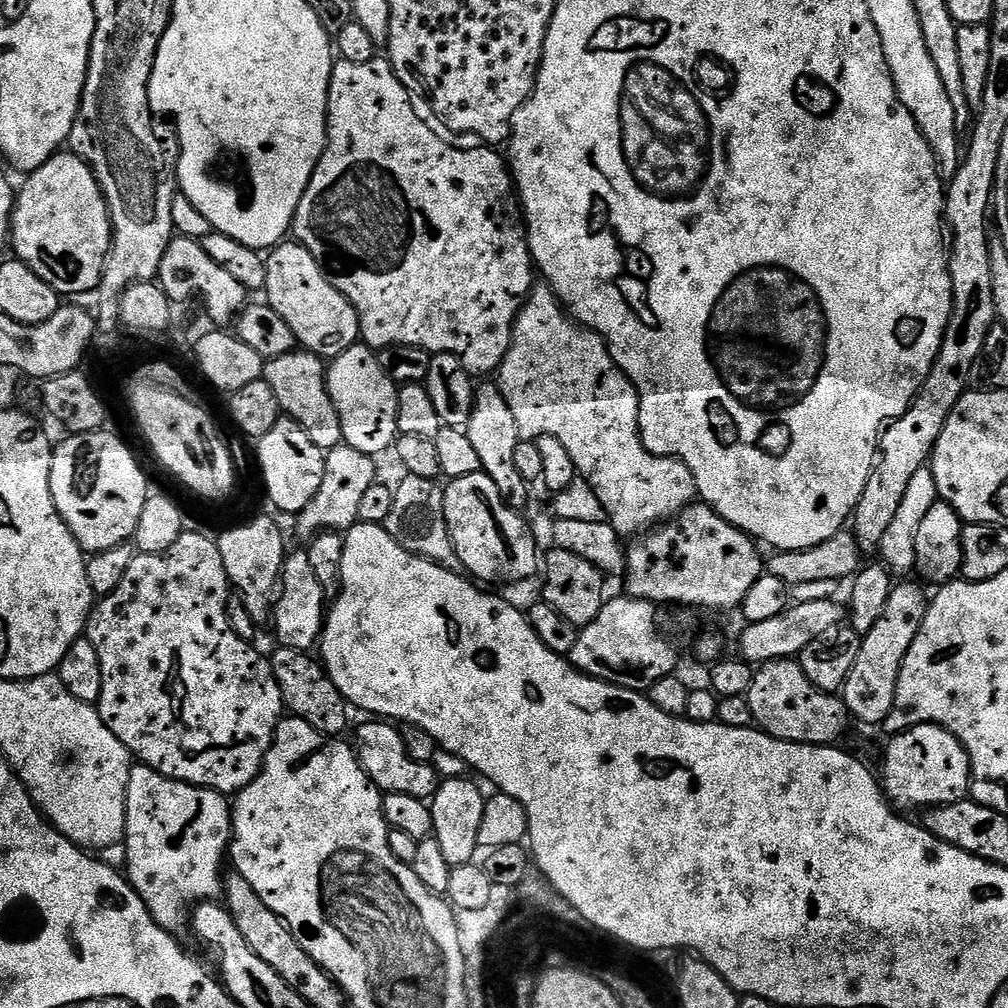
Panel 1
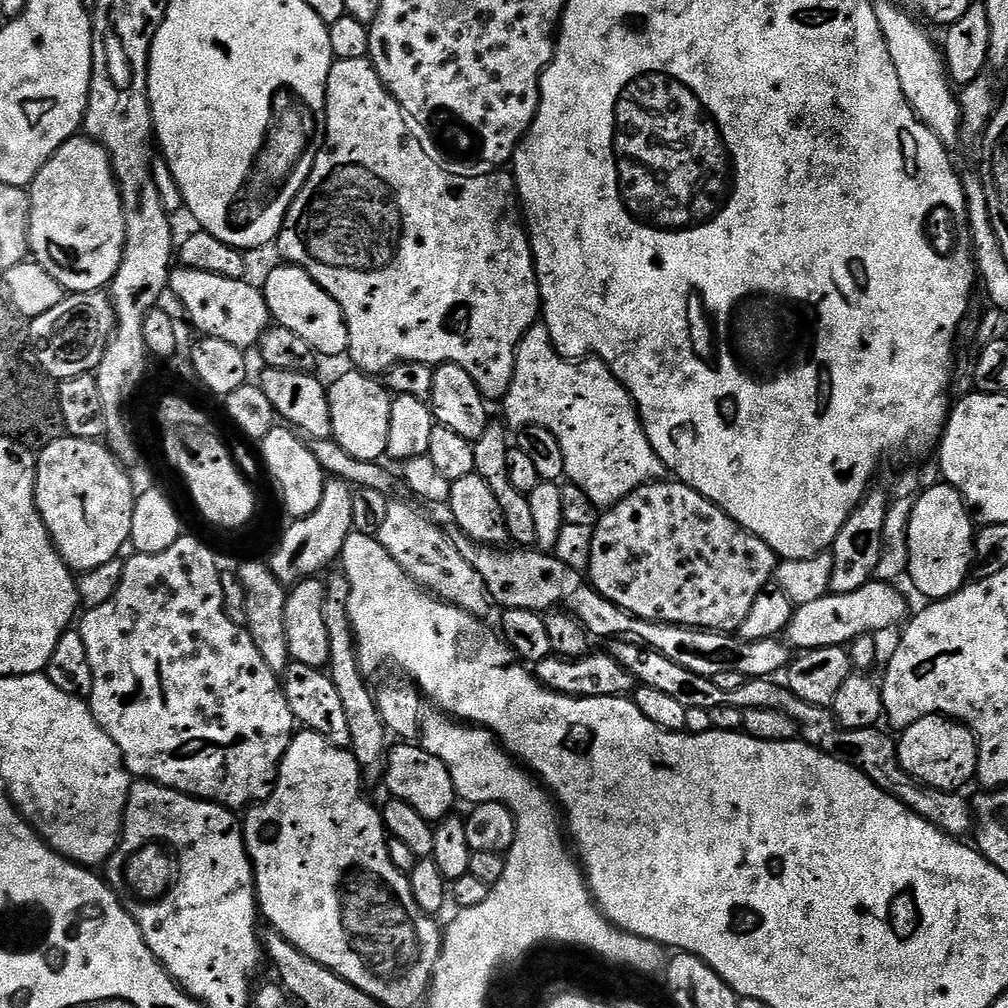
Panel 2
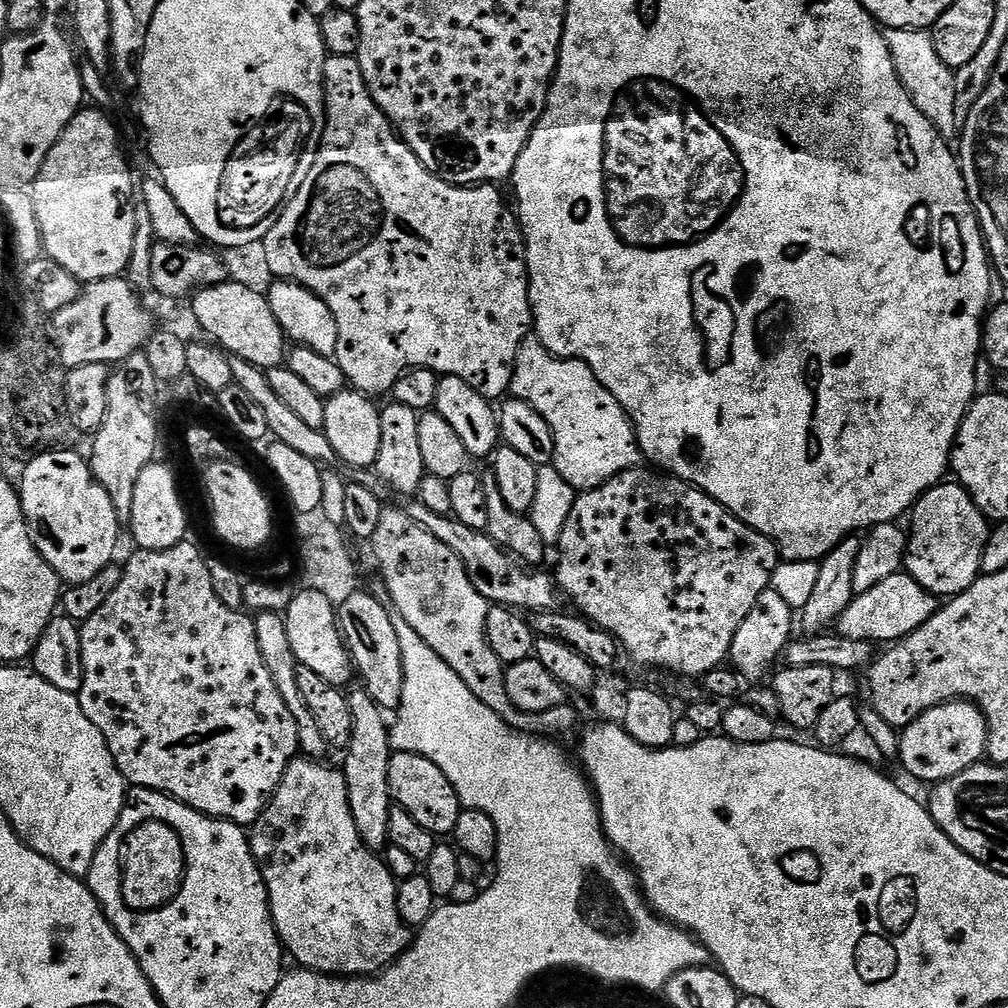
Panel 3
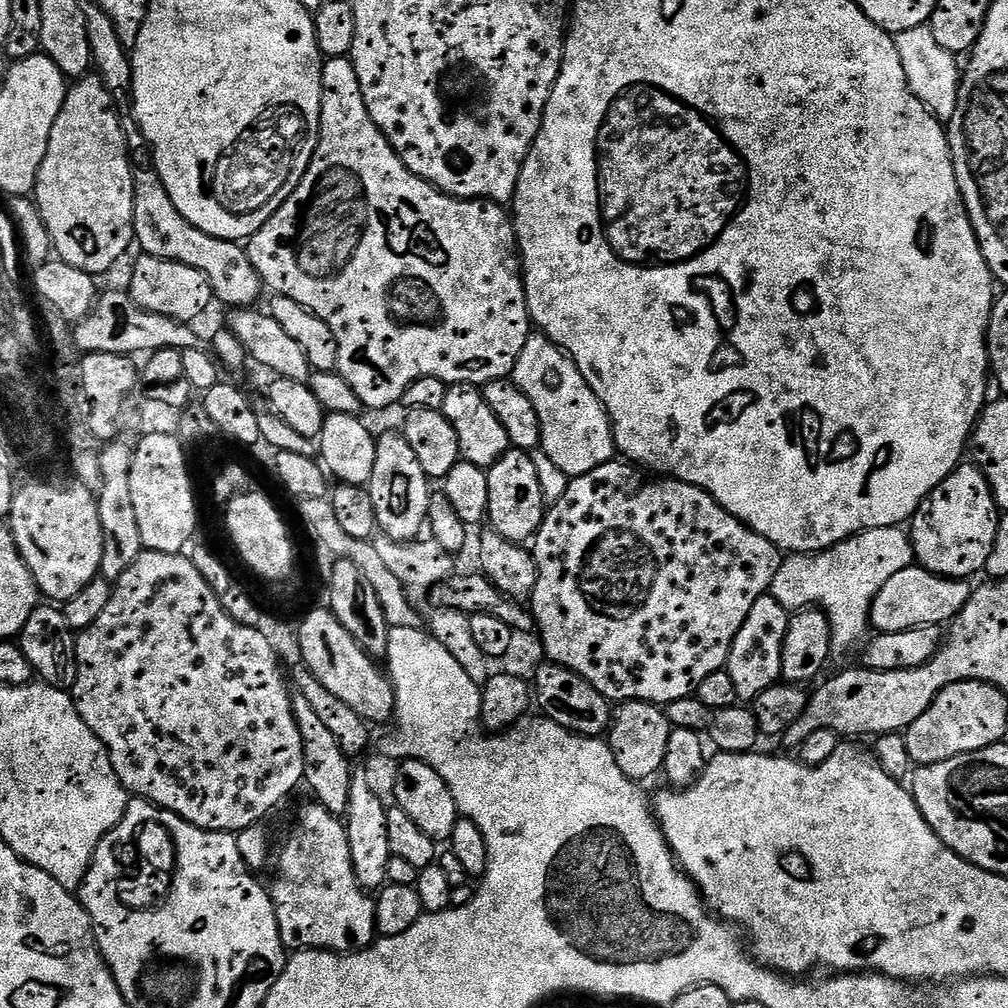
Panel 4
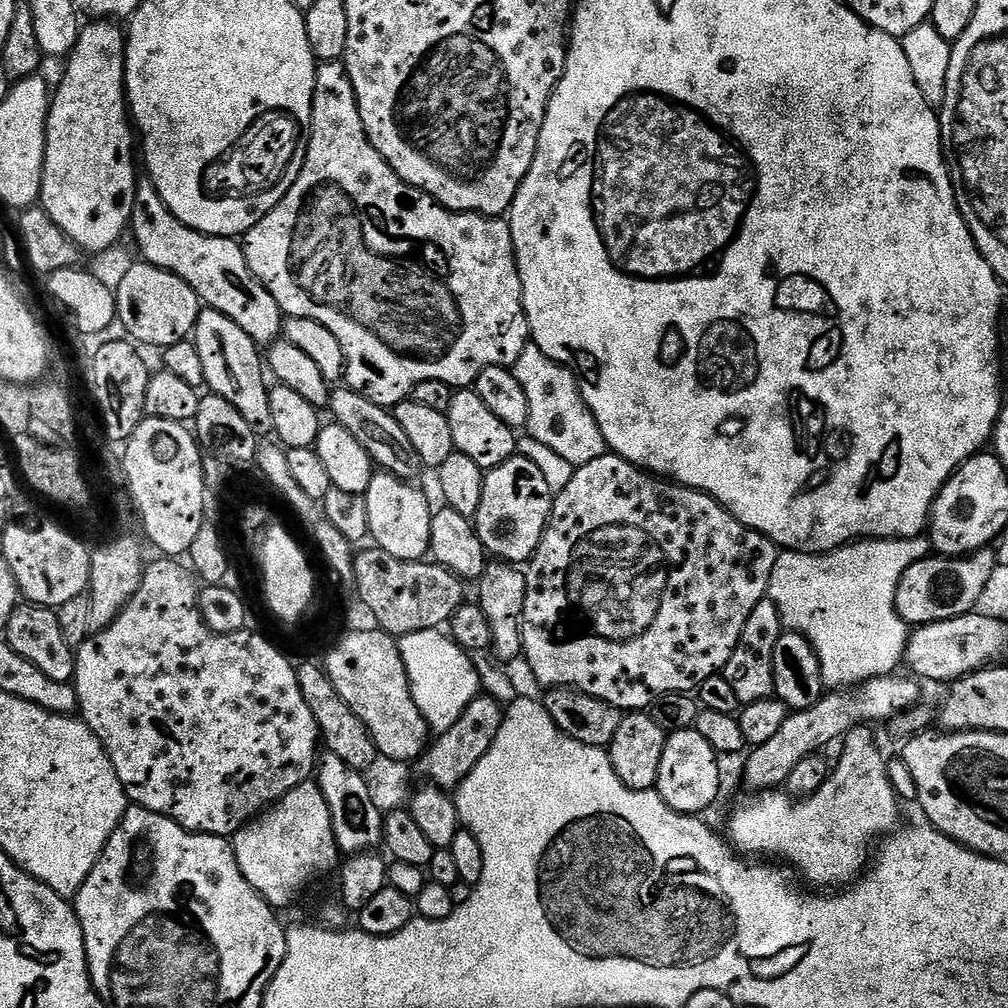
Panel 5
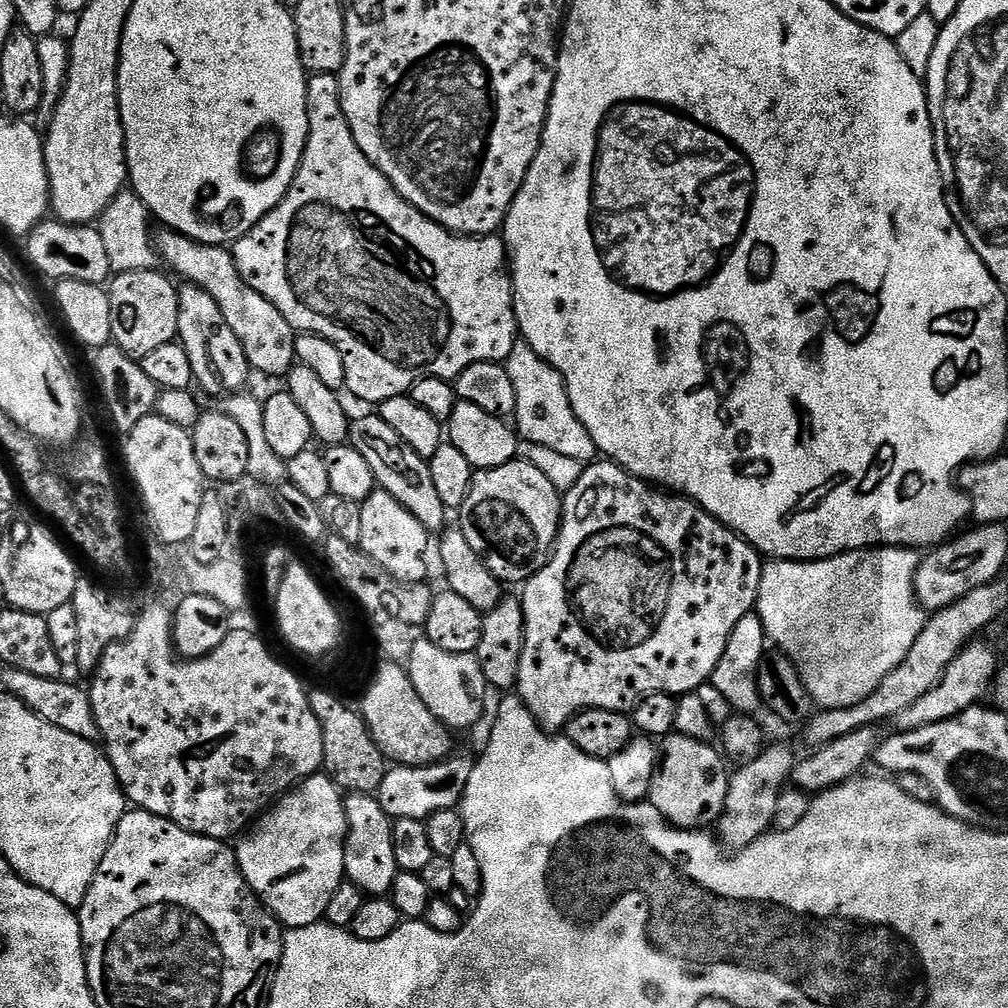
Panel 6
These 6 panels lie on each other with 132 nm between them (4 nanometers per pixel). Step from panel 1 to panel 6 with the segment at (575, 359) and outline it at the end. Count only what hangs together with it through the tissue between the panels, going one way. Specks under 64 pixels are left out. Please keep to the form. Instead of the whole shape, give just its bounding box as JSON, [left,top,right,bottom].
[506,342,597,466]

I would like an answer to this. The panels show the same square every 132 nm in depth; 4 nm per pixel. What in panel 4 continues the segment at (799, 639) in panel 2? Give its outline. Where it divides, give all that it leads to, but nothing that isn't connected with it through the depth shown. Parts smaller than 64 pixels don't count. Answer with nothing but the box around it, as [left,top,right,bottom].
[871,566,974,633]

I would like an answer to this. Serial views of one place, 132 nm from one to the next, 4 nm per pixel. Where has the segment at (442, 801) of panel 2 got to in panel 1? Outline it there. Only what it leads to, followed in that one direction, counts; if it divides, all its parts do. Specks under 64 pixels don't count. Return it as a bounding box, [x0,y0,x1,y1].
[354,722,438,801]

